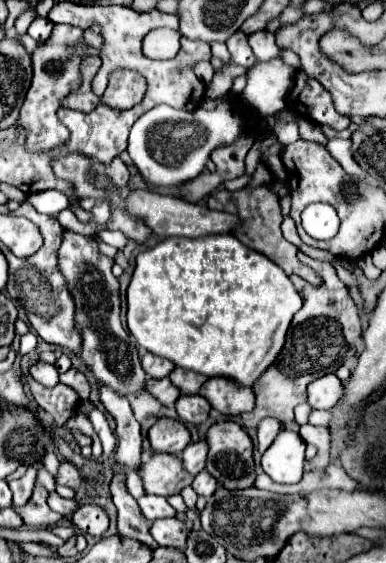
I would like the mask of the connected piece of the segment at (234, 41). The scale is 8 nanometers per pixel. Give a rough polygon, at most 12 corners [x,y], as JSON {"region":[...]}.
{"region":[[244,32],[230,36],[226,46],[232,64],[256,64]]}

